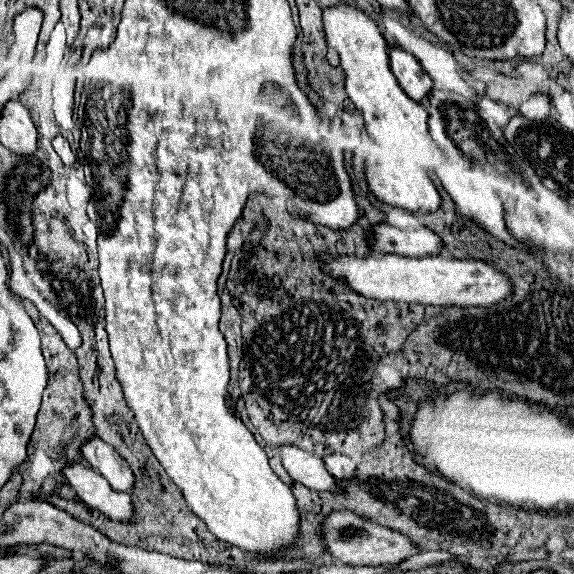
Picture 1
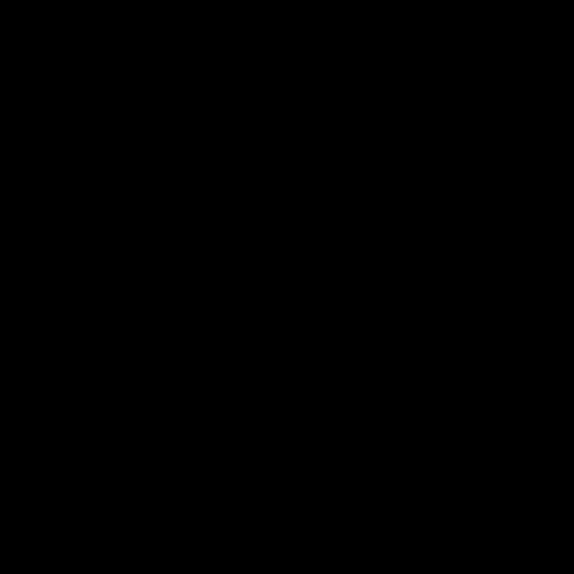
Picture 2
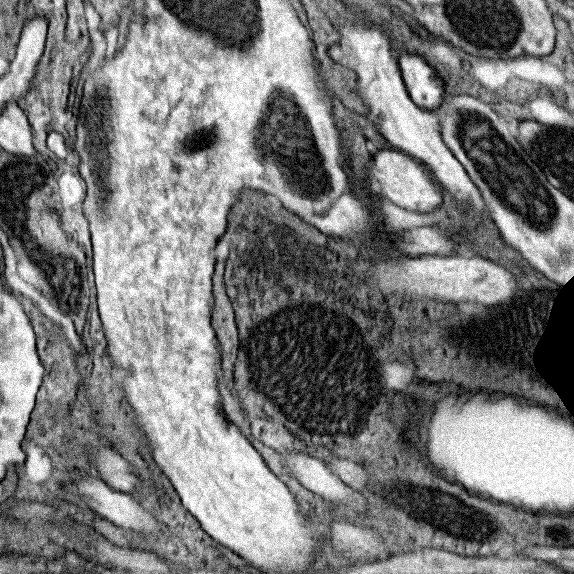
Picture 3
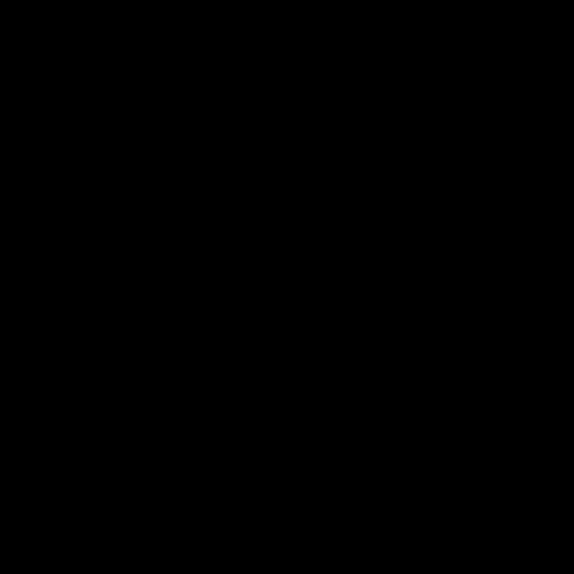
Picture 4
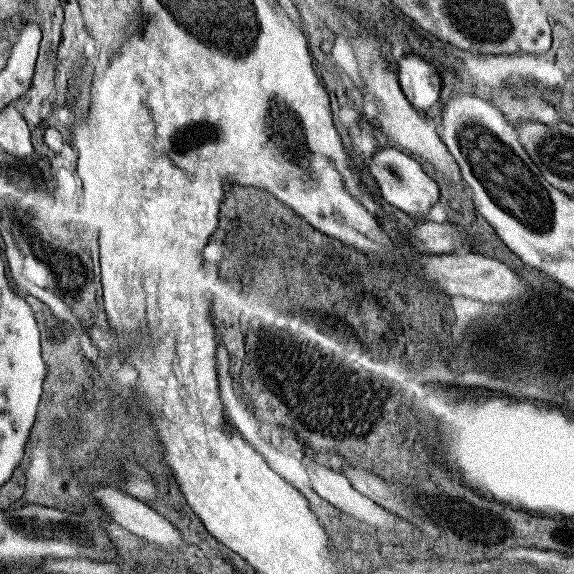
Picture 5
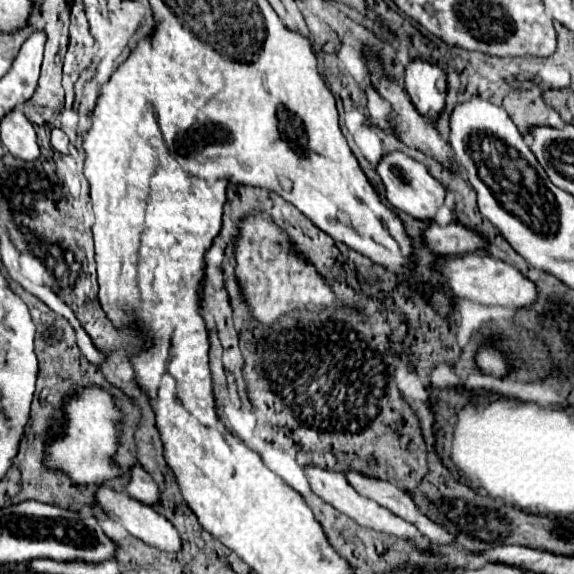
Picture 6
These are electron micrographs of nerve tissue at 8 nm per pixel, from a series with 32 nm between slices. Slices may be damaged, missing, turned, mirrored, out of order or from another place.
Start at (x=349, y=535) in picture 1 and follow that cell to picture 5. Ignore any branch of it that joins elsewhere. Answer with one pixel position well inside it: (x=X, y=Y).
(x=357, y=542)

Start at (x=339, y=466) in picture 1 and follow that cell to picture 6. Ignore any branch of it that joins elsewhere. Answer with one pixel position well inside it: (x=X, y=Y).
(x=390, y=497)

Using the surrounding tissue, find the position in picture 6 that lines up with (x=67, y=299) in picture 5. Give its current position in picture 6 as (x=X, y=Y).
(x=62, y=297)

